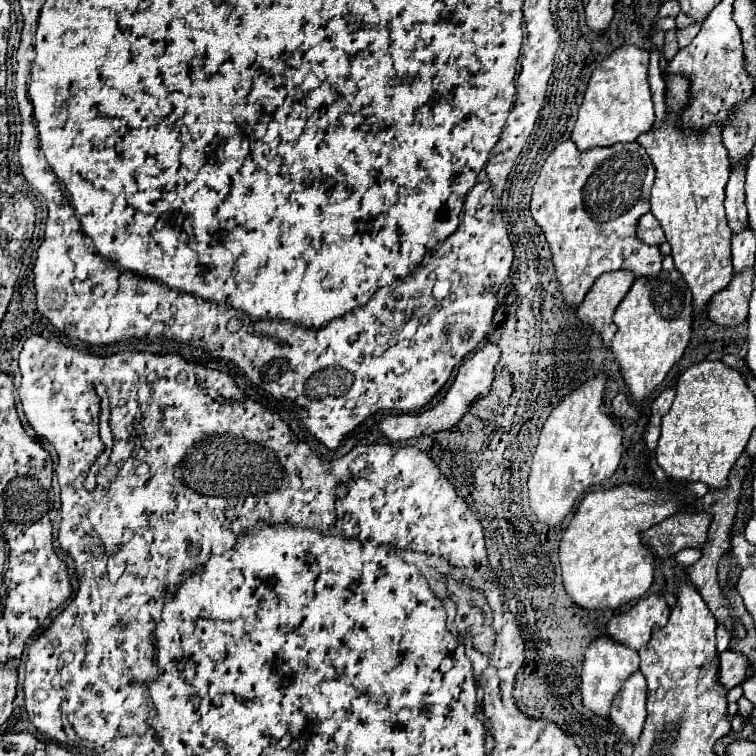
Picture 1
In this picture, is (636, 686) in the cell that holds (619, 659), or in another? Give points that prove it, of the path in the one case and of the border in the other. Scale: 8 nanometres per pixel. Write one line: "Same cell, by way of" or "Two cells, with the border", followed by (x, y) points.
Two cells, with the border (609, 719), (612, 704), (620, 693), (623, 683), (628, 678), (631, 678), (632, 674), (639, 671)

